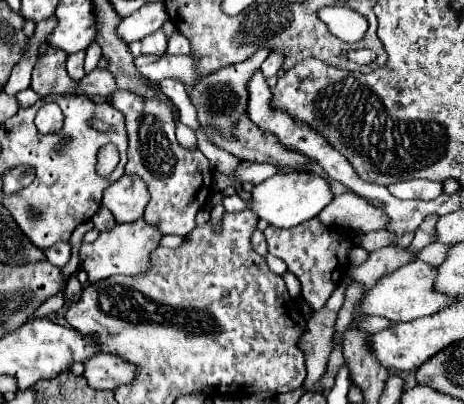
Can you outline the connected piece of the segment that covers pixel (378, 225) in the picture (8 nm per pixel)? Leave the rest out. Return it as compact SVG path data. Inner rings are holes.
M344 193L344 195L336 197L316 217L324 225L348 225L350 229L360 229L364 233L386 229L386 225L388 225L386 213L368 205L356 193Z

